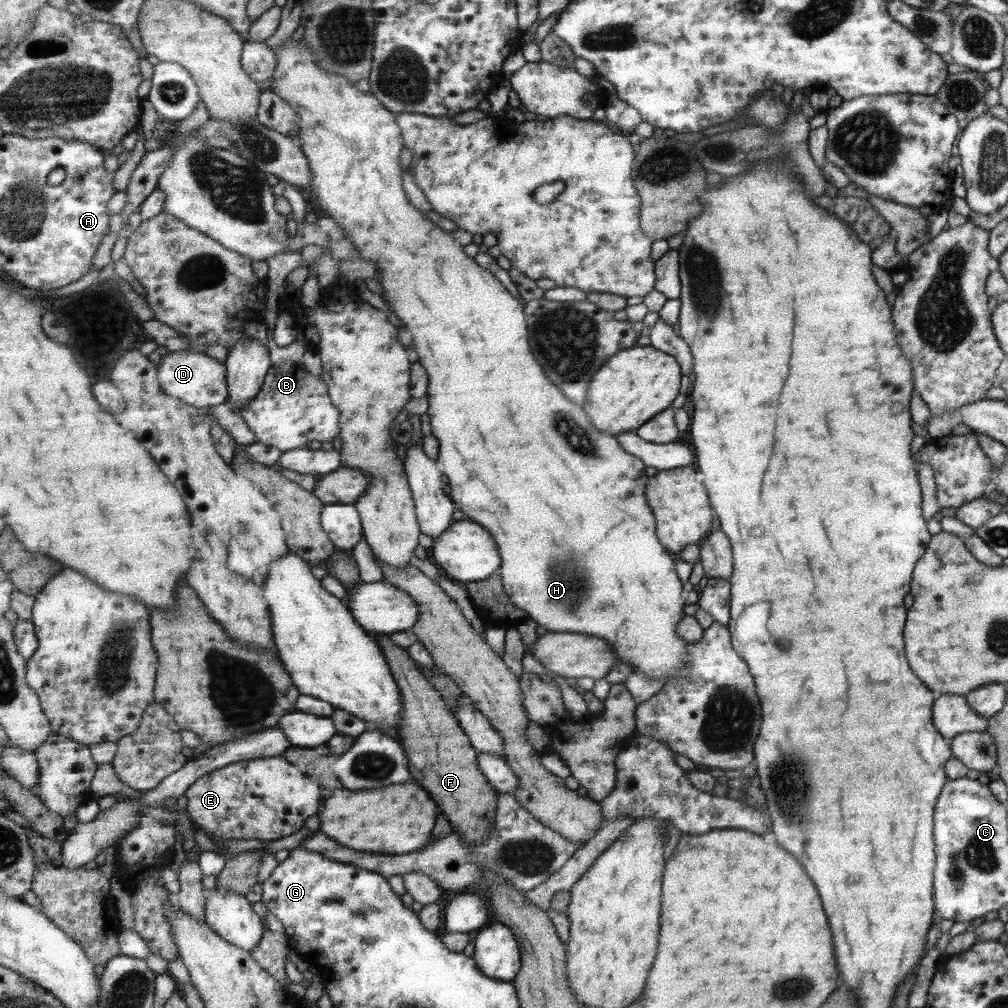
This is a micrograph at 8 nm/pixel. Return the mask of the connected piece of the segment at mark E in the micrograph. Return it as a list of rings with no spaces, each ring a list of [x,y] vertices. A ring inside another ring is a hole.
[[[278,755],[238,761],[212,770],[195,780],[184,796],[187,799],[187,815],[193,826],[205,834],[213,834],[219,840],[237,840],[240,844],[252,845],[258,841],[275,841],[297,832],[304,826],[307,817],[319,815],[322,802],[320,793],[319,783],[315,779],[305,778],[297,767]]]

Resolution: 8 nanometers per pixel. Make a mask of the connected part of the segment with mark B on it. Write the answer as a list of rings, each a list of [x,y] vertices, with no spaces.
[[[277,362],[270,366],[262,388],[252,402],[237,409],[257,443],[274,446],[280,452],[304,447],[306,442],[331,442],[339,436],[338,410],[327,396],[326,383],[320,376],[311,376],[307,368],[297,362]]]

